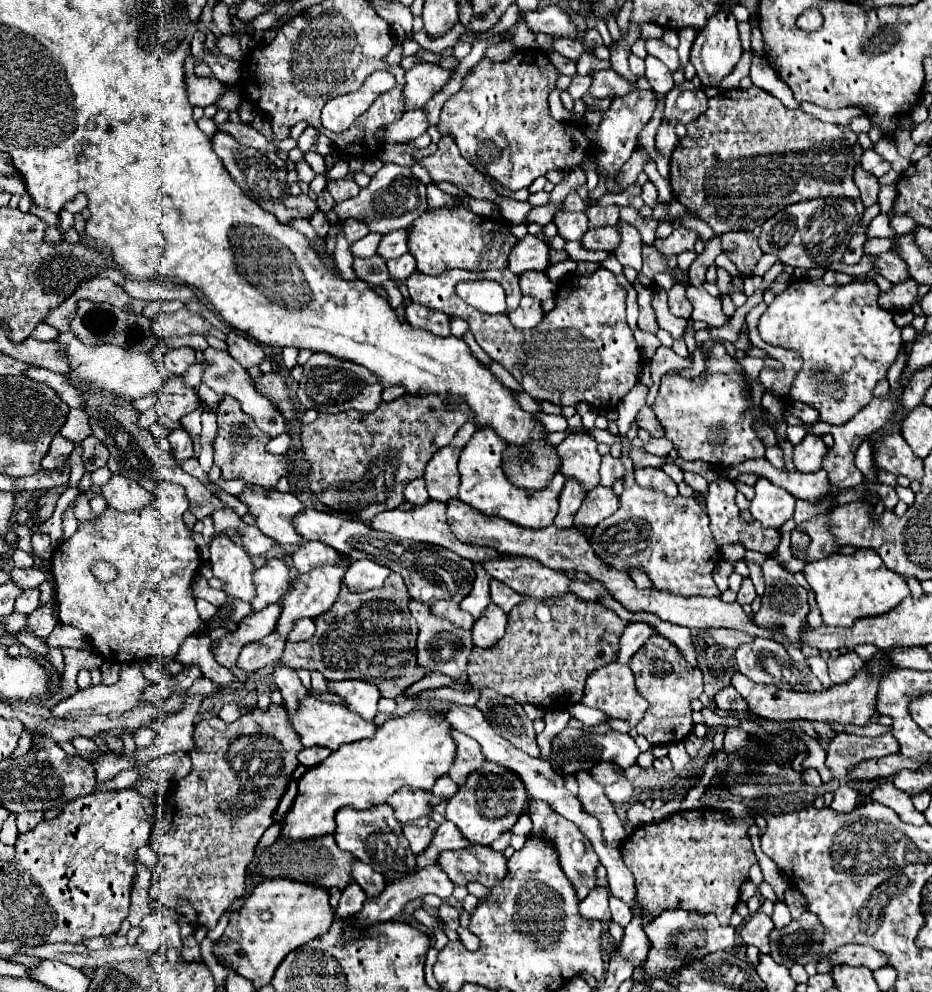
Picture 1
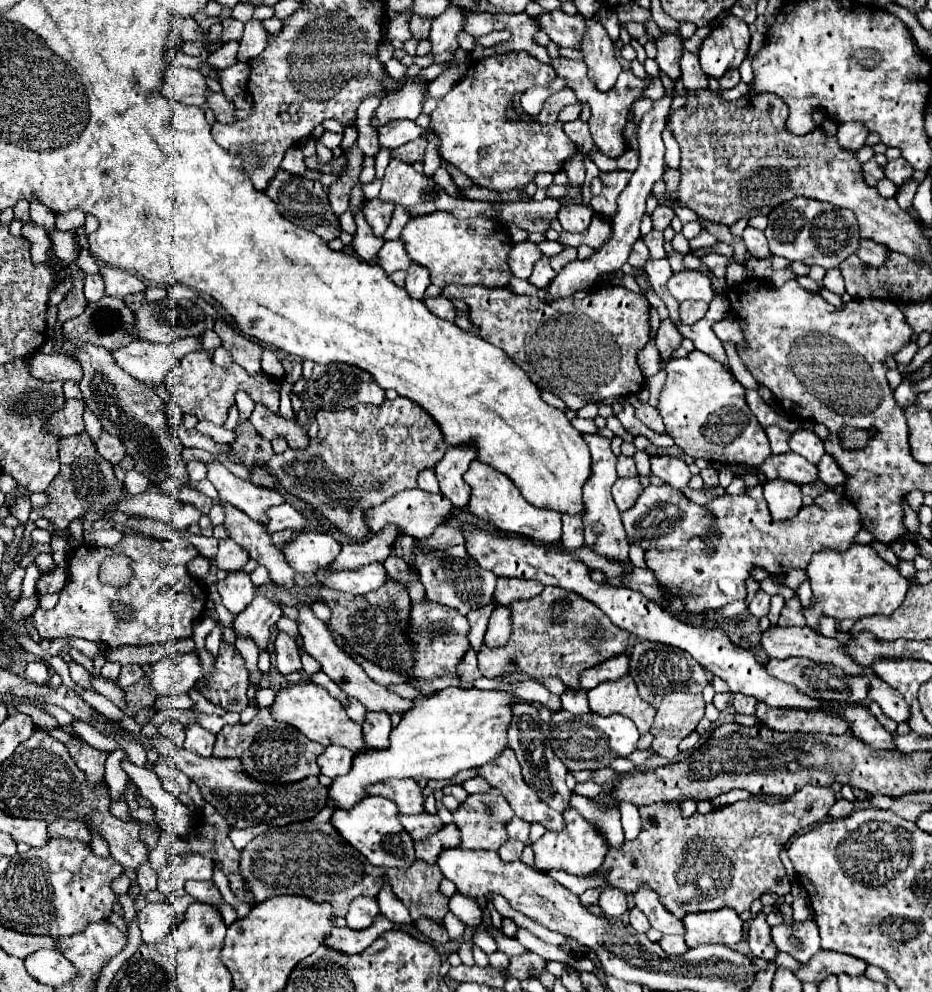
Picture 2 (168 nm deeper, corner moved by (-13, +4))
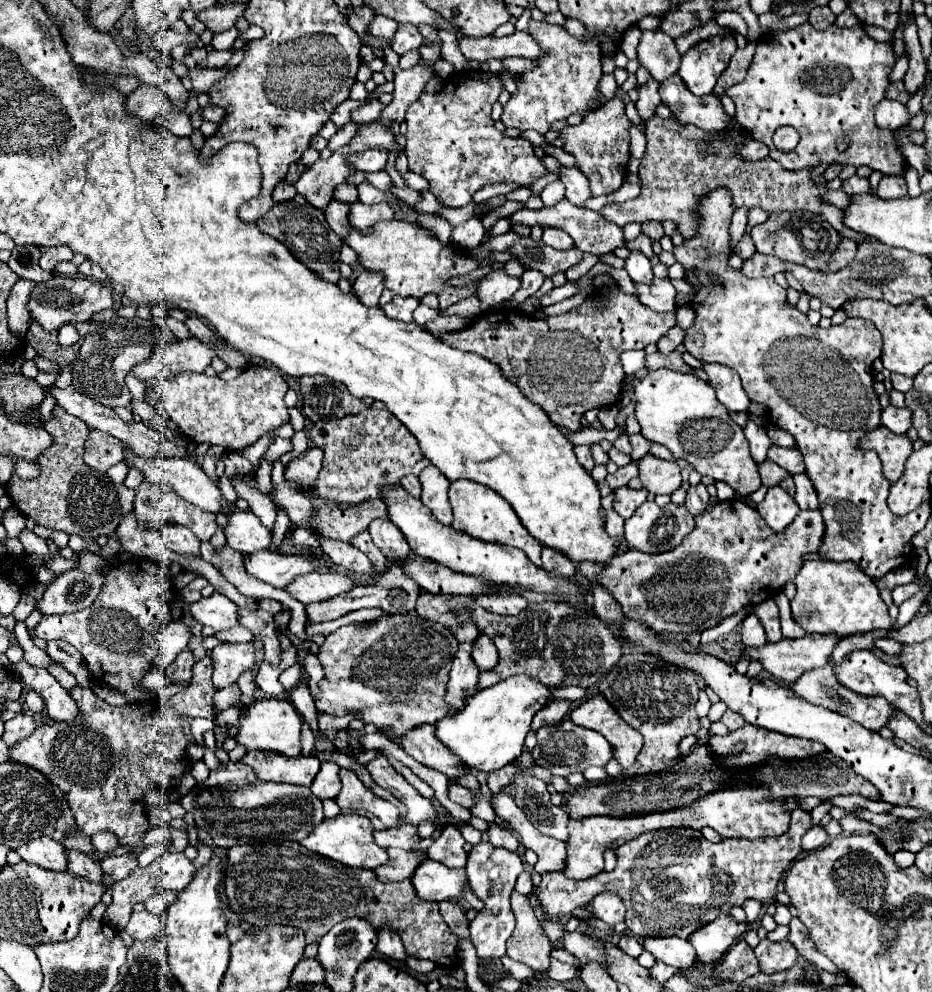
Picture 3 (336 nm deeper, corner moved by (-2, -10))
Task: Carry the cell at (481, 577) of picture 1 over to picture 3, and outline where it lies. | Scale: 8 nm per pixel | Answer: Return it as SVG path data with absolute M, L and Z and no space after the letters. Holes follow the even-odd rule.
M461 642L459 650L453 658L453 668L451 668L451 680L449 680L449 694L447 694L447 704L451 706L449 712L455 708L463 706L463 700L471 694L475 694L475 686L479 680L479 668L475 666L471 658L473 644L471 642Z

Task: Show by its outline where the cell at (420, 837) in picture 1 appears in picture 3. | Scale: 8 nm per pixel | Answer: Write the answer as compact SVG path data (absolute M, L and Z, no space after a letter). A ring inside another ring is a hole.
M401 824L397 828L389 828L389 830L379 830L375 832L375 842L381 848L403 848L403 850L411 850L417 842L421 842L423 838L417 834L417 826L413 824Z

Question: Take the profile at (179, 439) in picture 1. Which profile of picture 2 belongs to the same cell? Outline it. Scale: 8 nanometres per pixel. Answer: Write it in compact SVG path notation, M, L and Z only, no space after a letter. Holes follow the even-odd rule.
M192 460L187 464L188 478L192 482L198 482L206 478L206 466L200 460Z

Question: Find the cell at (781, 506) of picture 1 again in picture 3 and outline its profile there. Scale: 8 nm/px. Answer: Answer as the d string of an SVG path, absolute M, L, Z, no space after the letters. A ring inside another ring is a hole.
M781 486L769 488L765 494L765 500L755 508L773 532L783 532L799 512L799 506L795 504L795 500Z

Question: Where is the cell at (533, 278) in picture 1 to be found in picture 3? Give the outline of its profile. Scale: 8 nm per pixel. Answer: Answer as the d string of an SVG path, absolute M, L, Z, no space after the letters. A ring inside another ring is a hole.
M527 270L527 272L521 276L521 282L523 282L523 284L521 284L521 288L515 292L513 304L519 304L519 302L527 300L531 294L535 294L535 292L541 288L543 280L545 280L545 276L543 276L541 272L537 272L537 270Z

